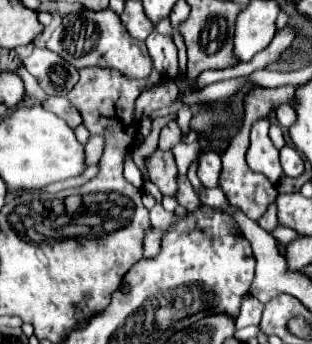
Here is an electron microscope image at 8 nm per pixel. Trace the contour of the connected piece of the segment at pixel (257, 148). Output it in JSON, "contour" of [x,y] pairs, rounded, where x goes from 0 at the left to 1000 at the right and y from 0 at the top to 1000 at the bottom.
{"contour":[[[862,337],[811,355],[804,366],[804,419],[792,436],[792,477],[817,494],[849,506],[875,535],[894,529],[907,494],[894,477],[894,436],[875,424],[862,401]]]}

